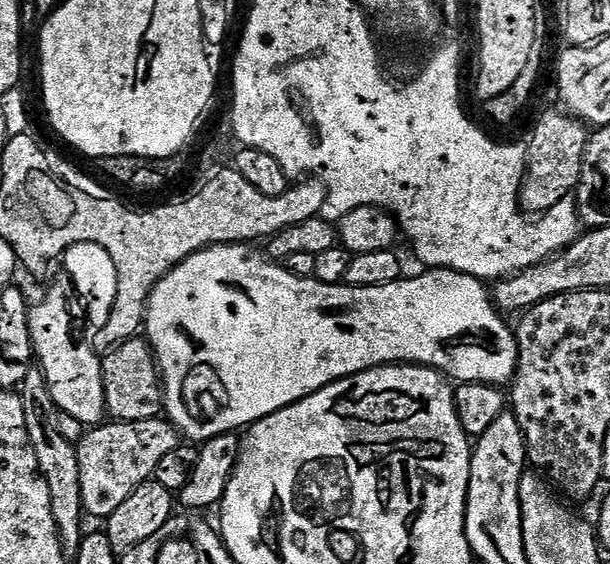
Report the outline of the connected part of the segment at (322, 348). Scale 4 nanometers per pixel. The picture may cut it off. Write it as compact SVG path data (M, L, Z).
M222 243L216 247L206 247L203 251L193 253L162 279L151 294L147 303L147 318L145 320L145 338L151 344L155 353L155 363L163 384L163 406L166 418L175 426L180 436L187 441L206 441L221 433L238 432L246 429L266 415L277 413L297 401L301 401L314 391L319 391L338 379L347 379L362 371L370 371L373 367L388 365L418 365L431 367L434 371L442 371L448 380L461 383L493 383L496 385L510 384L515 377L519 364L519 340L516 332L506 323L504 316L495 305L488 284L481 279L475 279L460 271L446 269L427 269L424 275L415 275L398 279L389 285L376 287L352 287L350 285L325 285L314 277L302 279L289 273L286 266L267 258L262 250L254 251L254 246L245 243Z

